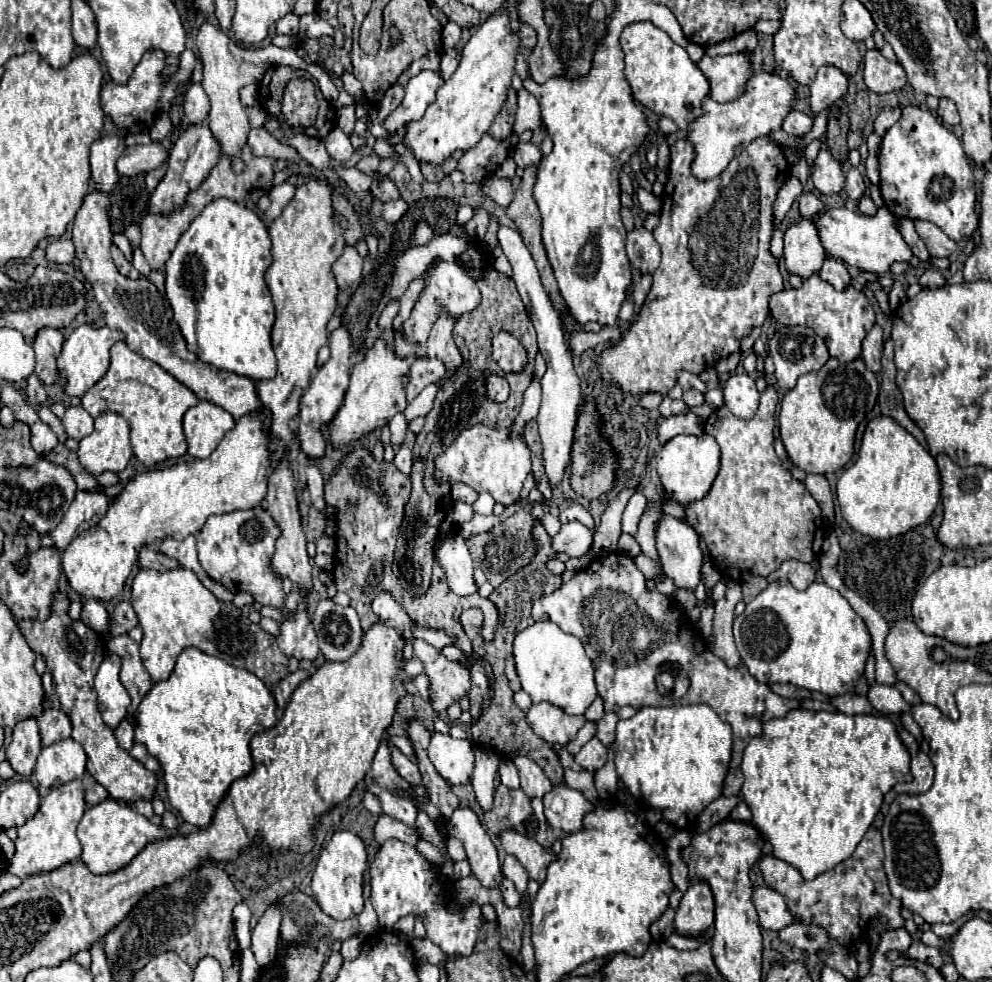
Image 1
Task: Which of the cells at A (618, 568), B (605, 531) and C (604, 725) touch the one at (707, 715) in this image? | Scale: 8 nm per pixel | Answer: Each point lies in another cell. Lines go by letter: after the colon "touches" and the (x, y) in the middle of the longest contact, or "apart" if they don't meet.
A: touches (722, 720)
B: apart
C: touches (615, 732)

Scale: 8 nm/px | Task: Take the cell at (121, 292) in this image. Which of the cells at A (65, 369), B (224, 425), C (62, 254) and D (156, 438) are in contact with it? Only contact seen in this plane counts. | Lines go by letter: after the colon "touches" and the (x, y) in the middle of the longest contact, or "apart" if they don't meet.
A: touches (117, 330)
B: touches (219, 406)
C: touches (74, 247)
D: touches (162, 368)

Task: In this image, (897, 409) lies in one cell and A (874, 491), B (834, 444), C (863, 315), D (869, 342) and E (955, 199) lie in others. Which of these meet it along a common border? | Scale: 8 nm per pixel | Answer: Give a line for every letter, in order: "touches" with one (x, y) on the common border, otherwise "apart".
A: touches (905, 429)
B: touches (878, 389)
C: apart
D: touches (880, 358)
E: apart

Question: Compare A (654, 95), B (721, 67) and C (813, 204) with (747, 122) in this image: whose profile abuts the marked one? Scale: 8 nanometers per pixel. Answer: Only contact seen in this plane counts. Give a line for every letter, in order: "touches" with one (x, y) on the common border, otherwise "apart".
A: touches (703, 111)
B: touches (735, 98)
C: apart

